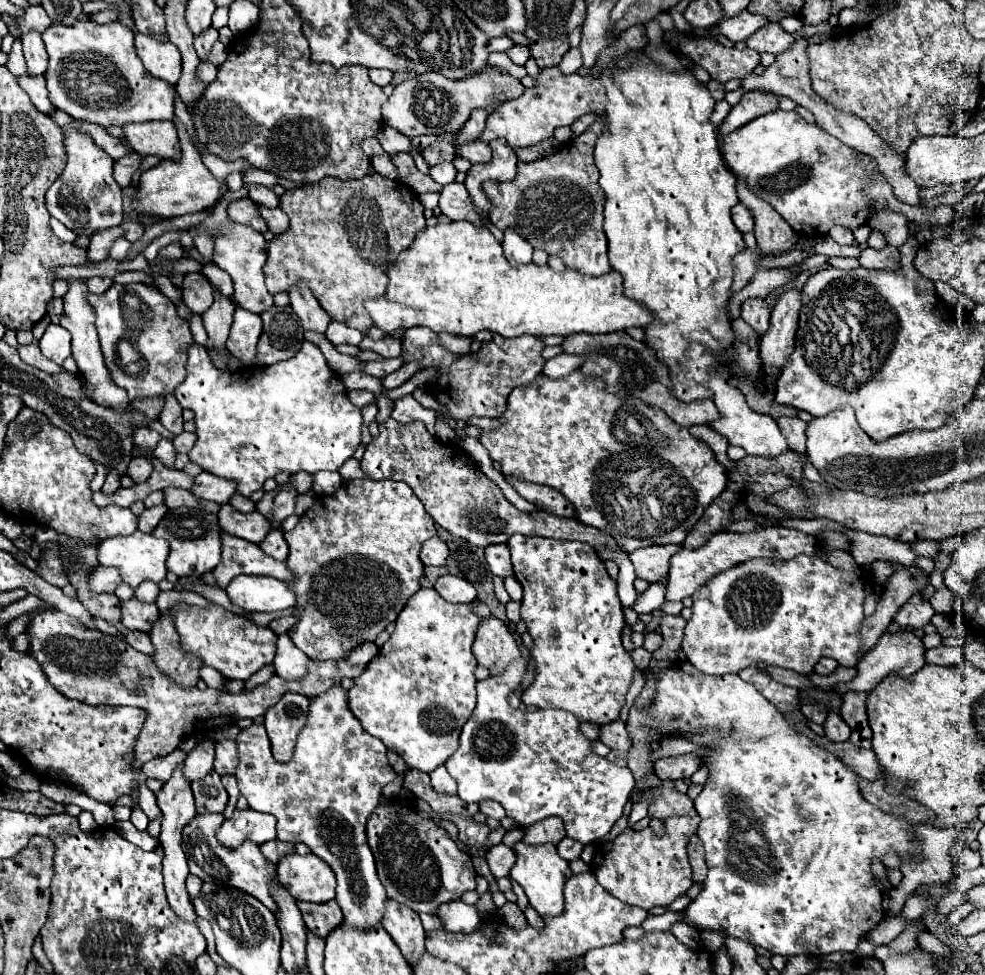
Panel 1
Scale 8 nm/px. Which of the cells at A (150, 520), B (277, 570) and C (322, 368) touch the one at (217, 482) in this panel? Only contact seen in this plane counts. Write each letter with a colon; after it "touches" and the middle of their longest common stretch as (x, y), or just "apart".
A: apart
B: apart
C: touches (223, 477)

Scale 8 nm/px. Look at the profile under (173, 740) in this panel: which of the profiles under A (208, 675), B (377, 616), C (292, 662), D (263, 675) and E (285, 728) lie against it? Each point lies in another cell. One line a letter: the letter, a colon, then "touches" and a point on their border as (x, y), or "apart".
A: touches (214, 688)
B: touches (344, 654)
C: touches (294, 678)
D: touches (259, 683)
E: touches (282, 696)

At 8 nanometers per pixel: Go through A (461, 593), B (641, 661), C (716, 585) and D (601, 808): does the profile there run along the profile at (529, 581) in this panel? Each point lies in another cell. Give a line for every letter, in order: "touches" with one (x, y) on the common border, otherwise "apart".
A: apart
B: touches (633, 662)
C: apart
D: touches (562, 709)

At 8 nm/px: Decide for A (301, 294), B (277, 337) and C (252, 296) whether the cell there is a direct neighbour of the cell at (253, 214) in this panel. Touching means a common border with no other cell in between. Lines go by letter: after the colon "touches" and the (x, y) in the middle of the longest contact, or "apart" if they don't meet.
A: apart
B: apart
C: touches (249, 226)

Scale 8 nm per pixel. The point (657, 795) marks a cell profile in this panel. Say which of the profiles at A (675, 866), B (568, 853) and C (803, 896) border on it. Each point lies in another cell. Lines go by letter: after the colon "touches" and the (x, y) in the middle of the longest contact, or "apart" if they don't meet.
A: touches (680, 816)
B: apart
C: touches (694, 808)

